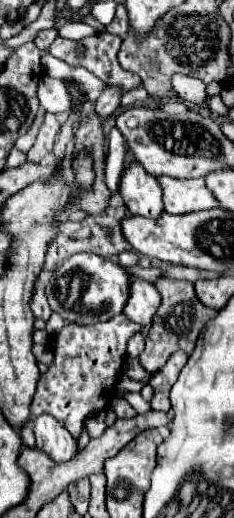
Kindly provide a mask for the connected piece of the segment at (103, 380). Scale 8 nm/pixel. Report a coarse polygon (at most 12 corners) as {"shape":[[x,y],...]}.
{"shape":[[123,314],[67,324],[37,382],[49,412],[79,440],[105,408],[141,326]]}

